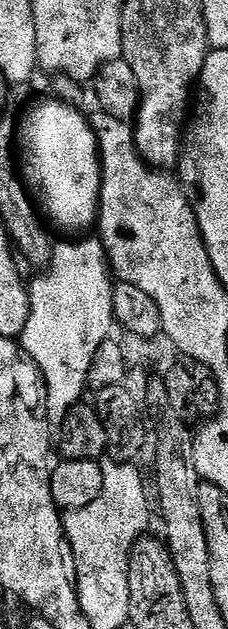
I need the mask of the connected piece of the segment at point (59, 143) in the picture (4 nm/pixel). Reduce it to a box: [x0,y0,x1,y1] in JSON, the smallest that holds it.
[23,101,101,235]

